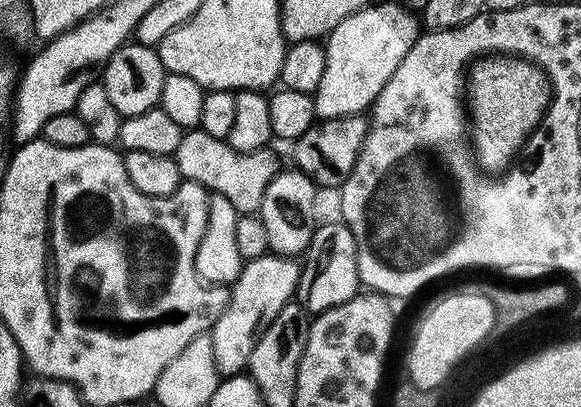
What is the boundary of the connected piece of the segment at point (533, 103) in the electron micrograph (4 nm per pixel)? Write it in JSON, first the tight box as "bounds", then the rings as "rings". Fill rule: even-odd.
{"bounds":[466,56,551,175],"rings":[[[489,56],[477,60],[469,70],[468,78],[466,81],[466,93],[470,95],[470,101],[468,100],[468,113],[470,116],[470,139],[472,142],[472,148],[474,157],[483,172],[498,175],[505,172],[508,167],[511,166],[513,159],[519,154],[519,151],[527,143],[527,138],[536,130],[536,128],[543,122],[544,114],[548,109],[548,105],[551,102],[551,83],[547,79],[547,75],[536,65],[530,63],[528,60],[524,60],[519,57],[511,56]]]}

